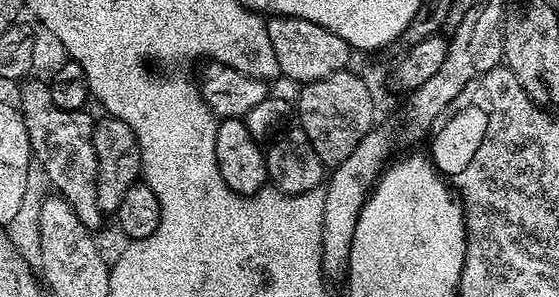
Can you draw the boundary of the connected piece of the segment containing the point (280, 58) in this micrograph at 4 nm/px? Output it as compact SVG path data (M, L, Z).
M270 16L267 21L267 35L271 39L271 47L275 51L272 60L281 68L285 77L296 83L308 83L327 79L327 75L335 75L341 69L349 69L349 53L351 46L335 31L327 31L327 27L319 27L319 23L311 23L298 17Z

